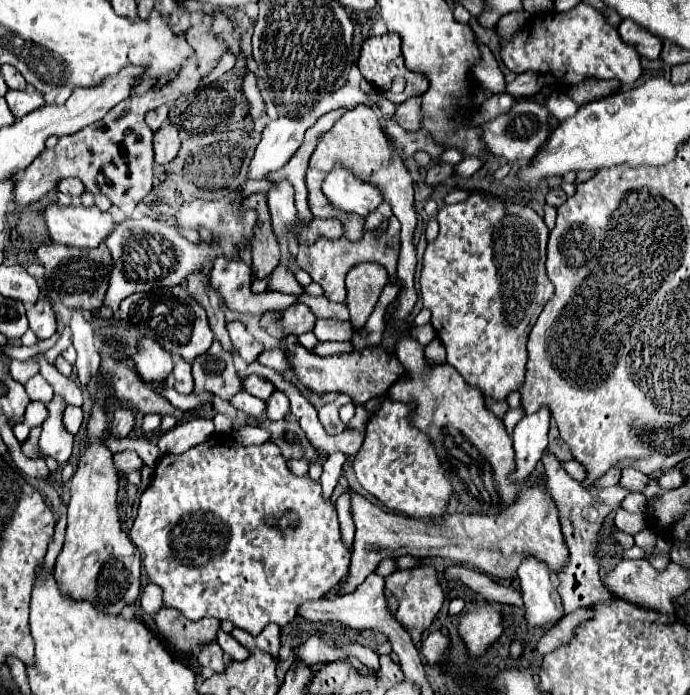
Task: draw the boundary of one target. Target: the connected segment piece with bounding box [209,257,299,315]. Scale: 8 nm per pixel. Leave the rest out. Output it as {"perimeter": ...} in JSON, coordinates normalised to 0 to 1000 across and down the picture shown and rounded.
{"perimeter":[[[323,370],[312,373],[303,396],[303,413],[312,416],[326,442],[343,450],[381,453],[387,447],[407,447],[433,433],[433,424],[416,422],[367,422],[364,419],[364,387],[352,376],[329,376]]]}

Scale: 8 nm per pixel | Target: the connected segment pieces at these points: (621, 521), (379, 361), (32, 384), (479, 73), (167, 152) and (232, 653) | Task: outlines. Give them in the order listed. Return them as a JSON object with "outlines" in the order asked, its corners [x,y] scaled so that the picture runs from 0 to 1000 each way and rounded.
{"outlines":[[[[903,732],[894,735],[894,744],[891,744],[891,755],[897,764],[903,767],[912,767],[912,770],[920,770],[923,764],[935,761],[938,753],[935,753],[935,744],[932,741],[920,741],[920,738],[909,738]]],[[[413,482],[407,496],[410,496],[410,508],[413,508],[422,531],[430,537],[433,548],[445,560],[451,560],[454,565],[477,565],[477,563],[503,565],[517,580],[532,580],[538,571],[561,565],[564,554],[570,554],[578,545],[578,540],[587,537],[570,511],[564,511],[546,499],[532,499],[529,505],[520,505],[520,508],[512,505],[506,511],[465,514],[448,502],[442,502],[439,496],[433,496],[428,482]]],[[[59,540],[45,542],[45,545],[36,551],[36,560],[39,560],[45,577],[59,577],[59,580],[68,583],[68,580],[77,574],[77,560],[74,560],[74,554],[71,554]]],[[[694,62],[697,68],[697,88],[686,96],[686,108],[688,114],[697,119],[697,125],[709,128],[712,134],[732,134],[732,108],[720,91],[720,85],[714,82],[712,71],[700,62]]],[[[236,180],[230,188],[225,188],[225,197],[222,197],[225,235],[251,232],[257,217],[259,217],[259,209],[262,209],[259,188],[251,180]]],[[[317,908],[314,911],[314,925],[320,928],[320,934],[338,948],[338,951],[352,951],[352,948],[358,948],[361,945],[361,937],[349,928],[349,925],[343,925],[332,911],[326,911],[326,908]]]]}

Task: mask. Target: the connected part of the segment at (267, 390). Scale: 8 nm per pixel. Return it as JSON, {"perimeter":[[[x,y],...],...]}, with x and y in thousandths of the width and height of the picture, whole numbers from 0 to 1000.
{"perimeter":[[[372,540],[358,542],[355,551],[352,551],[352,557],[355,557],[364,568],[370,568],[370,571],[375,571],[375,574],[390,574],[393,565],[399,563],[399,554],[396,554],[390,545],[381,545],[381,542],[372,542]]]}

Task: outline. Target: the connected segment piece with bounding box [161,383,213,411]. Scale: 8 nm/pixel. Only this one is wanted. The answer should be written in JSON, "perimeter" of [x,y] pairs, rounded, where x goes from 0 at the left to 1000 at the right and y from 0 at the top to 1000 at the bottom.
{"perimeter":[[[245,551],[242,557],[236,557],[236,560],[233,560],[233,568],[242,571],[254,586],[259,586],[259,588],[265,588],[265,591],[271,591],[271,588],[286,588],[286,586],[309,577],[309,568],[300,568],[300,563],[294,563],[294,565],[288,565],[288,568],[286,568],[283,563],[277,563],[277,568],[262,568],[262,565],[257,565],[257,563],[251,560],[251,551]]]}

